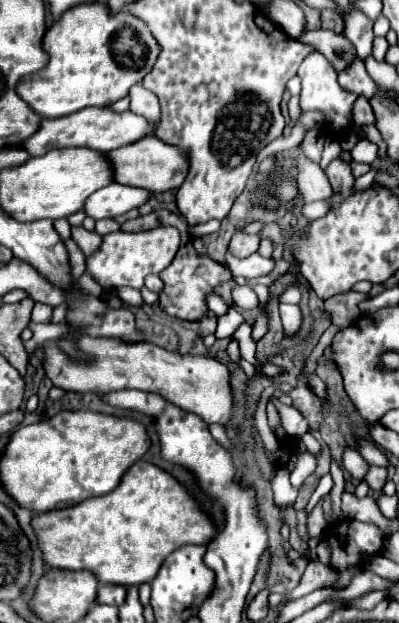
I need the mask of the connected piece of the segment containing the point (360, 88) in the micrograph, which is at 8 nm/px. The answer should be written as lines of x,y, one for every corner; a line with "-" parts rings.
355,57
351,61
351,67
345,67
342,74
338,75
338,81
347,91
353,91
357,95
363,95
369,101
375,97
375,91
379,91
377,85
375,85
375,81
365,71
365,65
363,65
363,61
359,57

